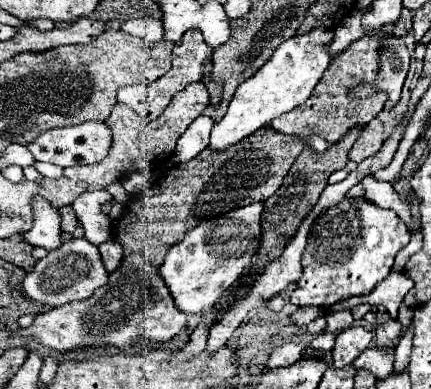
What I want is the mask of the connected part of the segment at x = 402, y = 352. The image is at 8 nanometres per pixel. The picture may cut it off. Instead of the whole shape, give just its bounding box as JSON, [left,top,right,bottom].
[394,322,414,372]

